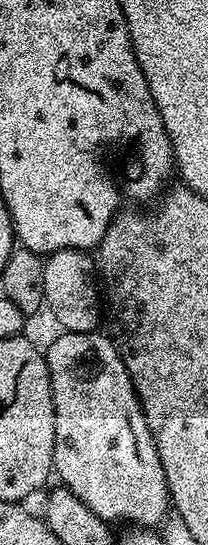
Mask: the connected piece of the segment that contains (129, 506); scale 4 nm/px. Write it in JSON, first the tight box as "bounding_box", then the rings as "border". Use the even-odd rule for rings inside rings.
{"bounding_box":[45,331,169,529],"border":[[[102,331],[73,333],[65,332],[53,345],[45,349],[47,357],[47,369],[51,375],[51,393],[53,394],[53,406],[55,407],[55,467],[53,469],[56,477],[60,476],[62,487],[68,488],[97,518],[108,522],[124,520],[127,526],[142,526],[144,529],[154,529],[164,523],[163,515],[169,512],[169,493],[165,482],[165,470],[161,470],[161,458],[157,454],[157,446],[151,437],[149,426],[145,422],[143,408],[139,404],[139,395],[135,393],[133,382],[129,378],[129,370],[121,358],[118,347],[110,335],[102,336]]]}

